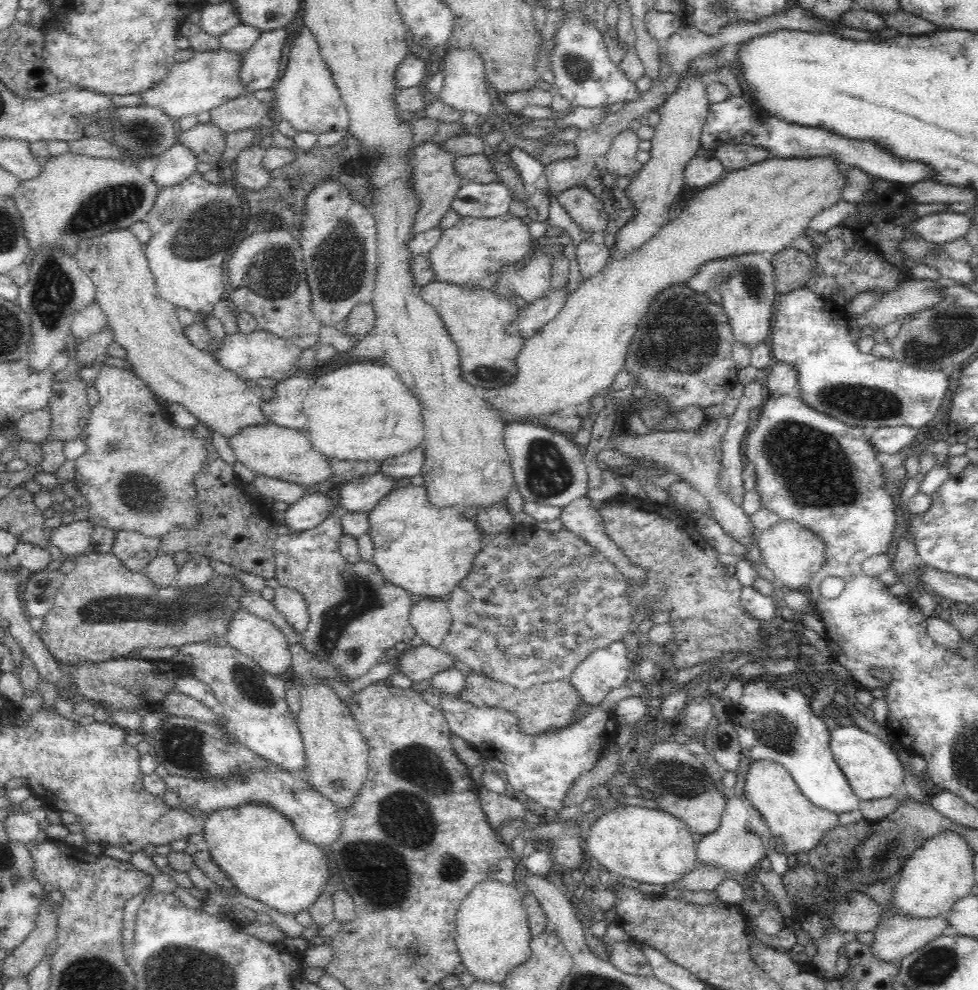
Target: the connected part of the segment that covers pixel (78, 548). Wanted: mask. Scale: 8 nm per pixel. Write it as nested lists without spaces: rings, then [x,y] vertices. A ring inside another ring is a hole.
[[[89,520],[84,522],[73,521],[54,529],[50,534],[49,542],[62,555],[72,559],[76,555],[88,552],[92,530],[94,530],[94,524]]]

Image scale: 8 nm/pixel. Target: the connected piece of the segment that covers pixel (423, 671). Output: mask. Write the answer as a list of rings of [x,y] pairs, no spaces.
[[[423,644],[416,648],[408,647],[400,653],[394,671],[407,676],[412,683],[429,680],[434,674],[454,666],[454,658],[440,652],[437,648]]]

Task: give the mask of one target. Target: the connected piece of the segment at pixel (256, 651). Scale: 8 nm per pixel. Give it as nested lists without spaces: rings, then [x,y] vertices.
[[[240,608],[233,612],[229,618],[224,637],[229,642],[230,647],[250,658],[250,661],[254,661],[262,670],[270,674],[280,674],[290,666],[290,658],[292,657],[288,651],[289,645],[286,642],[285,634],[275,624],[247,610]]]

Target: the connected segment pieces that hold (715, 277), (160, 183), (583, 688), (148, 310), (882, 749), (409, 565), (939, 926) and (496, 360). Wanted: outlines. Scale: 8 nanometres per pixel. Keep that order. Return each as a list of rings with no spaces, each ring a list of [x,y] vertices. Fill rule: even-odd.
[[[747,252],[707,260],[697,266],[686,283],[699,293],[706,293],[707,290],[718,291],[722,298],[720,304],[728,316],[737,342],[746,343],[752,348],[769,335],[774,299],[779,294],[776,290],[775,272],[768,255]],[[720,274],[725,276],[723,281],[720,281]]]
[[[177,142],[158,158],[157,163],[151,178],[159,190],[183,184],[196,173],[199,164],[192,152]]]
[[[616,641],[591,653],[570,673],[568,681],[583,704],[598,705],[611,690],[632,677],[633,661],[624,643]]]
[[[129,227],[112,229],[91,239],[82,240],[76,252],[78,266],[95,284],[95,302],[107,317],[107,326],[112,331],[113,341],[125,352],[124,360],[131,366],[131,371],[160,398],[162,404],[181,404],[188,412],[210,429],[229,437],[245,426],[270,423],[263,418],[259,409],[261,394],[251,390],[246,382],[233,372],[220,366],[207,351],[192,346],[185,335],[185,327],[178,320],[175,306],[164,300],[158,292],[141,242]]]
[[[841,725],[829,732],[829,747],[833,759],[845,774],[854,795],[860,800],[877,800],[899,796],[903,792],[903,768],[896,753],[882,743],[876,735],[856,725]]]
[[[407,485],[405,487],[388,491],[384,497],[382,497],[374,506],[373,510],[368,512],[368,530],[365,534],[370,536],[370,539],[373,541],[375,554],[373,555],[373,564],[376,566],[376,569],[380,571],[382,577],[386,579],[386,582],[394,584],[394,586],[398,586],[402,588],[404,591],[408,592],[410,596],[415,597],[415,599],[419,598],[443,598],[445,599],[452,590],[456,586],[458,586],[458,582],[462,580],[462,578],[466,578],[466,574],[468,574],[468,570],[470,570],[472,566],[472,562],[474,562],[474,558],[476,558],[476,554],[482,550],[483,545],[486,543],[484,540],[484,535],[478,531],[478,527],[476,527],[476,523],[474,520],[471,522],[467,522],[462,519],[463,514],[462,509],[458,506],[452,506],[452,508],[444,508],[438,509],[435,506],[432,506],[427,501],[426,491],[423,486],[412,486]]]
[[[894,913],[875,926],[872,930],[874,939],[868,945],[878,960],[892,963],[926,946],[944,934],[945,929],[942,915],[936,918],[909,918]]]
[[[432,282],[425,284],[418,290],[419,297],[434,310],[442,321],[450,340],[454,343],[458,353],[461,379],[472,386],[479,386],[483,389],[494,389],[502,386],[506,381],[511,381],[516,372],[514,366],[515,356],[522,348],[525,338],[521,335],[510,336],[505,333],[506,327],[518,316],[515,303],[509,300],[502,300],[491,289],[480,289],[478,286],[456,286],[449,282]]]

